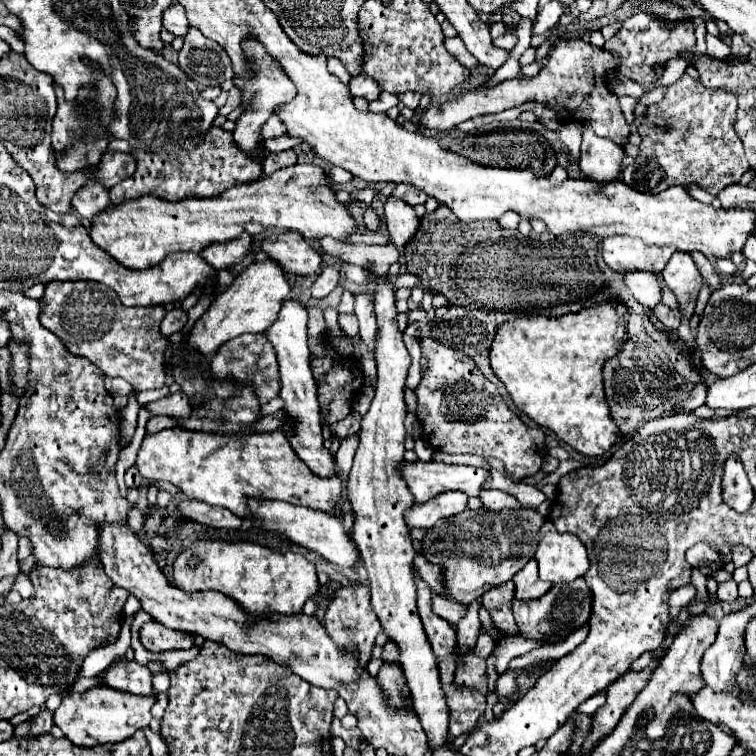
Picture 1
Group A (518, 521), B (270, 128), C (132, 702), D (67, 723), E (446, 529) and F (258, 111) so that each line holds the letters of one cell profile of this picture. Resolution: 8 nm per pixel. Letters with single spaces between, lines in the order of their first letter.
A E
B
C D
F

